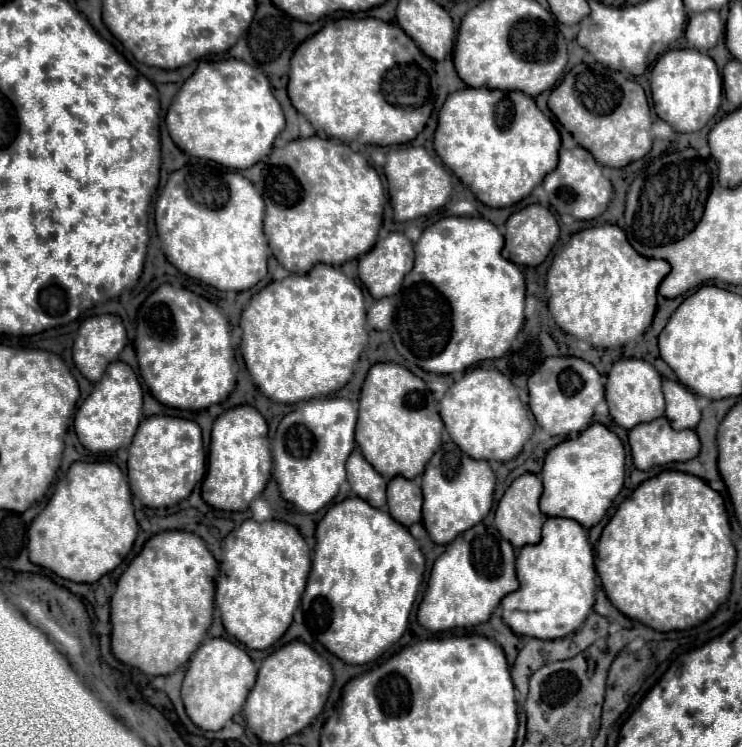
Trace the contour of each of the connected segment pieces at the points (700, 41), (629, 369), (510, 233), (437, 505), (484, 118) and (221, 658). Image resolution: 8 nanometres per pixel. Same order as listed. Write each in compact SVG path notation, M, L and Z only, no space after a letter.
M709 10L709 12L691 14L685 30L685 38L691 48L705 52L717 44L721 32L723 32L723 22L719 18L719 12Z
M625 358L611 366L605 384L605 398L609 404L609 414L613 416L615 424L619 424L625 430L661 418L665 410L665 400L661 392L661 374L649 362L637 358Z
M531 204L531 206L509 216L503 258L511 260L519 266L539 266L547 258L547 254L551 252L557 238L559 238L559 224L557 224L555 216L545 206Z
M447 442L429 460L421 488L422 524L435 544L449 544L489 514L493 504L495 474L485 460L473 460L465 452L461 452L455 442Z
M465 88L447 96L433 138L443 164L491 208L521 202L557 166L561 138L553 122L523 92Z
M213 638L197 648L189 660L183 680L181 698L191 722L201 730L221 730L243 708L247 694L255 686L257 668L253 660L237 644L225 638Z

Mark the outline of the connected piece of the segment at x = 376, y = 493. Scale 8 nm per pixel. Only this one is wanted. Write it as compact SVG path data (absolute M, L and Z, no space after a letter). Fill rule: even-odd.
M355 450L347 460L347 482L351 484L351 490L371 506L385 506L387 482L379 472L373 470L373 466L361 456L359 450Z

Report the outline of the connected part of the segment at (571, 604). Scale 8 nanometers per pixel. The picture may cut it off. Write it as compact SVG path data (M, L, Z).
M547 518L543 524L543 540L535 546L523 546L517 558L517 578L519 590L511 592L503 598L503 620L505 624L519 636L531 636L541 640L555 640L573 634L583 620L587 618L589 610L595 602L595 586L597 586L597 572L593 566L593 550L587 540L585 528L569 518Z

